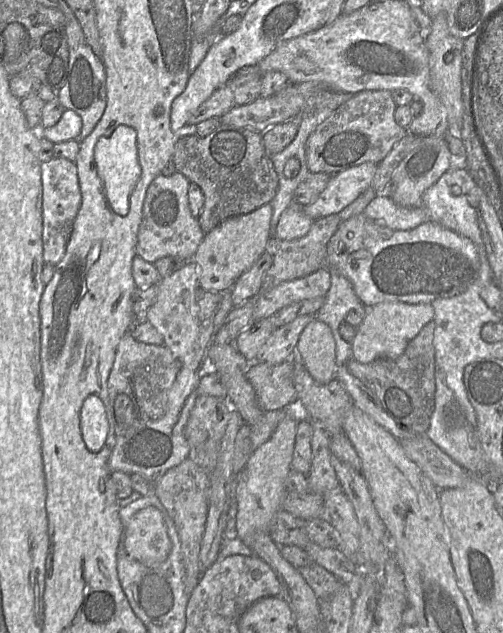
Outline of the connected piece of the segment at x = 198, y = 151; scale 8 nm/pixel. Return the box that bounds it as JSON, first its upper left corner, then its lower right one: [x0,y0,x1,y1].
[172,124,278,234]

